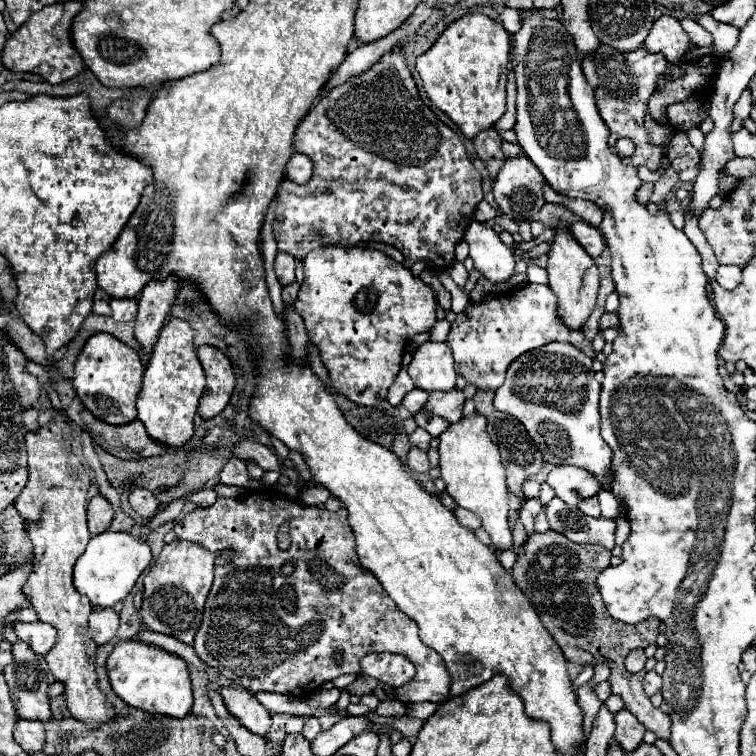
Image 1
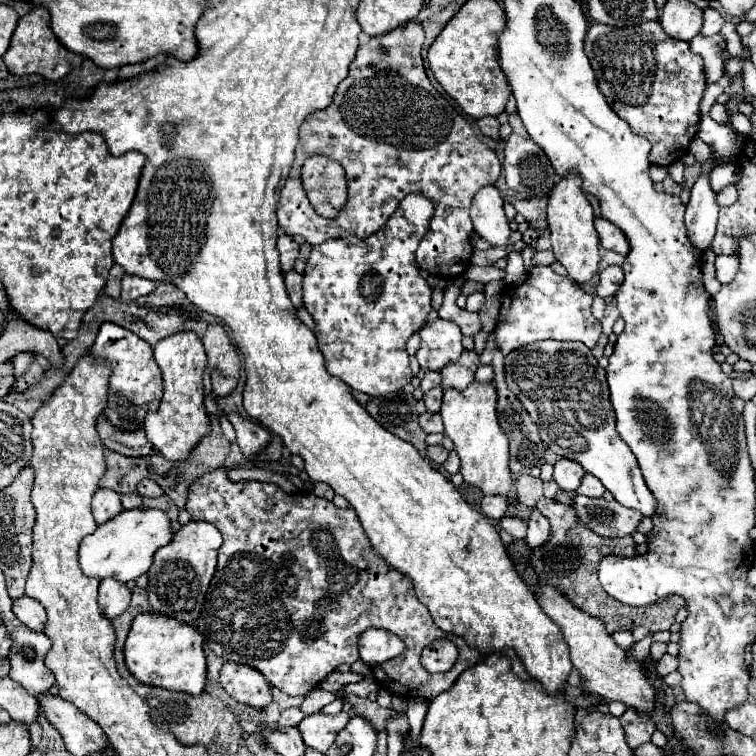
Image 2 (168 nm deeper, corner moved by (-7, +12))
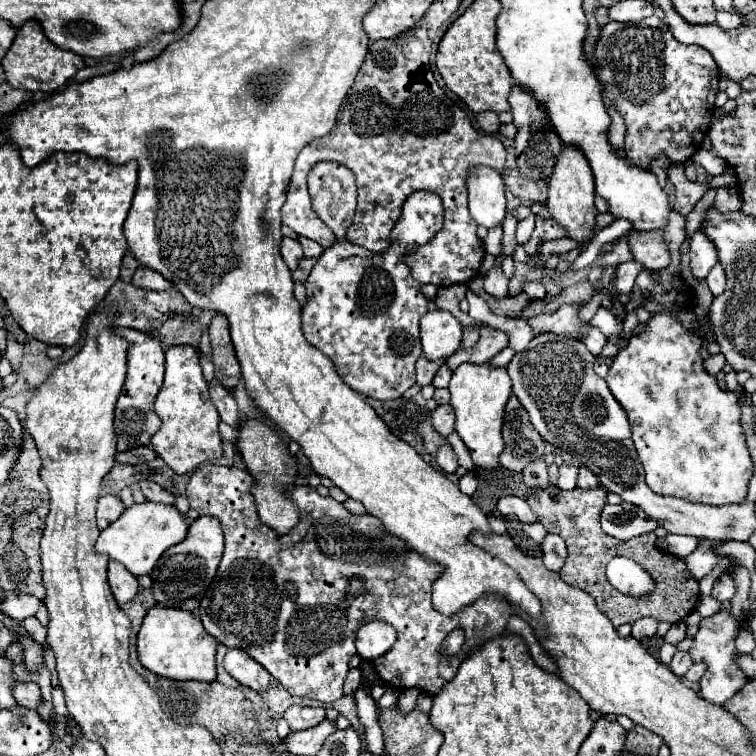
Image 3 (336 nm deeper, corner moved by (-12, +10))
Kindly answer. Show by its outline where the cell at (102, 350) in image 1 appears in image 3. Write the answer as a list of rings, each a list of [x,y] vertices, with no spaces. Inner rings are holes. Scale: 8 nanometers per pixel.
[[[118,328],[118,334],[130,342],[128,348],[128,376],[124,390],[116,404],[114,416],[114,432],[116,432],[116,448],[118,452],[126,452],[138,446],[148,446],[152,434],[160,428],[160,418],[154,412],[154,398],[162,388],[164,380],[164,350],[160,342],[140,330],[134,328]]]

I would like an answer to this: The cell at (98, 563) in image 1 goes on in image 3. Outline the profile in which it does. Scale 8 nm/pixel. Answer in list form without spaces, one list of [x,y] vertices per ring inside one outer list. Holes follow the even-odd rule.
[[[146,500],[142,504],[126,508],[116,522],[112,522],[106,530],[102,530],[96,542],[96,550],[108,554],[110,560],[124,564],[134,576],[142,576],[142,574],[150,574],[162,552],[182,542],[186,534],[188,534],[188,526],[176,506],[166,506]]]

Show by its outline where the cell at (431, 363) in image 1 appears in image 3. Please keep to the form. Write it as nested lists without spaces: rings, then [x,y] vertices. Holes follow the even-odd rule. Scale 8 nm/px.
[[[444,310],[426,312],[420,320],[422,350],[428,360],[452,356],[462,342],[462,324]]]

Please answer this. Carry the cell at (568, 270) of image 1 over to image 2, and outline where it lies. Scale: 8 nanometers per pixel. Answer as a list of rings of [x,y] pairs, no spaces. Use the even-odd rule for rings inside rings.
[[[567,176],[567,180],[561,180],[547,204],[547,224],[551,232],[551,244],[553,244],[553,254],[557,262],[561,262],[569,278],[581,286],[591,282],[591,278],[599,272],[599,238],[593,228],[593,210],[591,204],[585,198],[585,192],[579,188],[579,176]]]

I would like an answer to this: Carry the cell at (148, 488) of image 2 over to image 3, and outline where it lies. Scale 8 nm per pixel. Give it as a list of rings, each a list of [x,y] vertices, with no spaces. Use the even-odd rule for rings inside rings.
[[[142,480],[142,482],[140,482],[140,490],[142,490],[142,494],[146,496],[146,500],[162,502],[162,504],[174,504],[174,496],[172,496],[168,490],[164,490],[162,486],[158,486],[156,482]]]

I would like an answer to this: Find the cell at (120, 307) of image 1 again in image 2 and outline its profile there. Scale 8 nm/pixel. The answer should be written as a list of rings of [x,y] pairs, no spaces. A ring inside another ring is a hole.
[[[127,274],[123,276],[121,284],[123,284],[123,288],[121,288],[121,300],[123,302],[133,302],[139,296],[145,296],[145,294],[153,292],[155,286],[157,286],[157,282],[153,282],[153,280],[143,280],[143,278],[127,276]]]

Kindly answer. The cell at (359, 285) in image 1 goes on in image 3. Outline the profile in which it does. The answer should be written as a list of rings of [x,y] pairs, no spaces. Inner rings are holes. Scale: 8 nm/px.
[[[414,192],[392,230],[394,244],[388,252],[368,254],[360,246],[336,240],[322,252],[304,284],[304,338],[334,362],[338,376],[352,390],[366,398],[396,400],[416,384],[414,364],[422,356],[418,324],[428,312],[428,298],[404,266],[404,254],[428,242],[440,230],[442,216],[442,202],[436,194]]]

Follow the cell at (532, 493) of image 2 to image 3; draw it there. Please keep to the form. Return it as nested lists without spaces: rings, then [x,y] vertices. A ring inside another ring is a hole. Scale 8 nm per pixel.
[[[532,460],[522,470],[522,476],[530,488],[546,488],[548,486],[548,464],[544,460]]]

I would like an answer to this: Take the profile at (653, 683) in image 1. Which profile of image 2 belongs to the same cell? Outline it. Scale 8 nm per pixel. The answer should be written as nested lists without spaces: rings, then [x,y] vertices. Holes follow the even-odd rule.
[[[665,654],[665,656],[657,662],[657,674],[659,674],[659,676],[667,676],[667,674],[673,672],[673,670],[677,670],[677,658]]]

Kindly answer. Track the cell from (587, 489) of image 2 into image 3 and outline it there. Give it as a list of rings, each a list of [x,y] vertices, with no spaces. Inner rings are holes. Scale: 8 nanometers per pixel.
[[[580,468],[578,470],[578,488],[584,488],[584,490],[590,490],[590,488],[596,488],[596,486],[600,486],[600,482],[598,482],[598,478],[588,470],[588,468]]]

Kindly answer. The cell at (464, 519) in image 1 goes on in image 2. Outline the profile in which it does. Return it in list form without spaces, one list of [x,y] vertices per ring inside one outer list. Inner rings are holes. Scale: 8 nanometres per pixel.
[[[485,496],[481,500],[481,512],[491,518],[491,520],[499,520],[505,516],[507,512],[507,498],[501,496]]]

